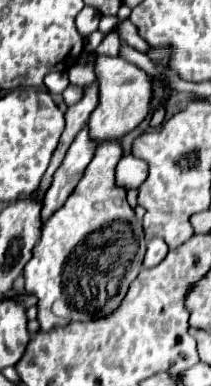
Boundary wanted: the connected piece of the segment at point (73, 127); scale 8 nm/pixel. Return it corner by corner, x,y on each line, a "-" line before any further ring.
94,83
94,85
90,85
90,87
84,89
84,97
82,97
80,103
68,107
68,111
66,111
66,129
64,129
64,133
62,133
62,137
60,137
60,143
58,143
54,155
52,155
52,161
50,161
50,165
48,165
44,177
42,177
42,183
40,183
38,191
34,191
34,195
32,195
34,199
40,201
40,199
44,197
44,193
48,191
48,187
50,187
50,183
52,183
54,171
56,171
58,165
62,163
62,159
64,159
64,155
66,155
70,143
72,143
74,137
78,135
78,131
82,131
82,127
86,127
88,117
90,117
90,113
96,109
96,105
98,105
98,85

